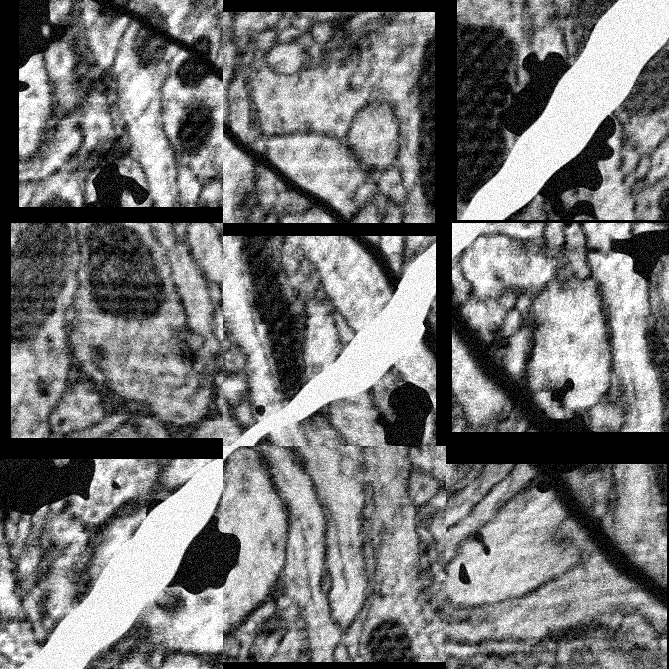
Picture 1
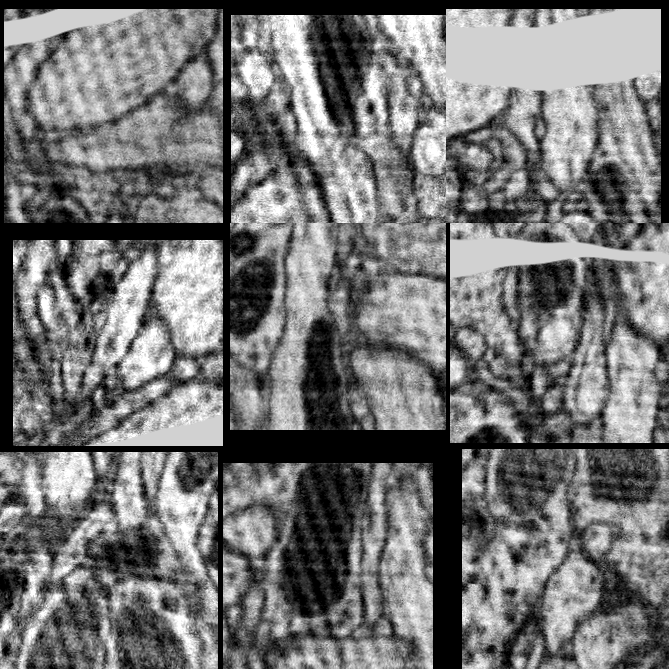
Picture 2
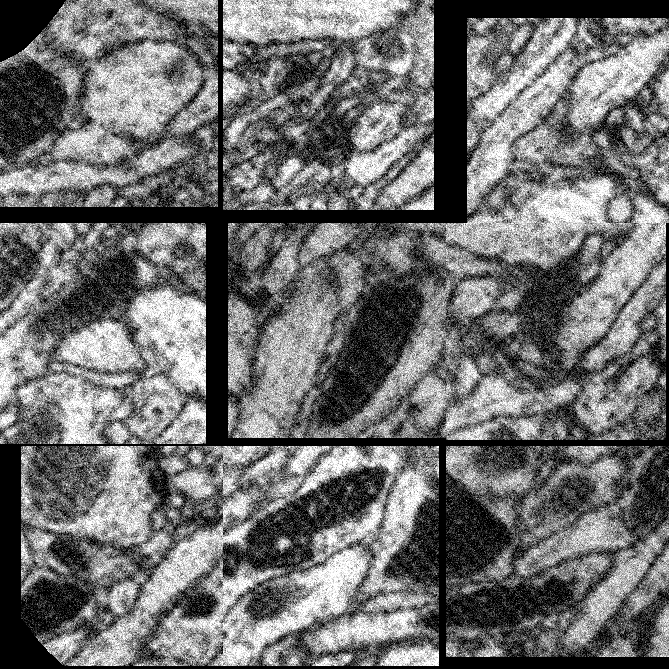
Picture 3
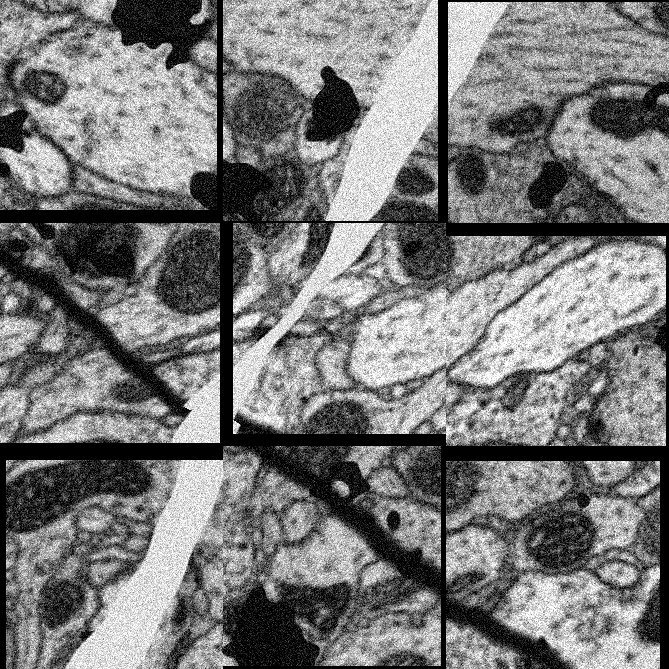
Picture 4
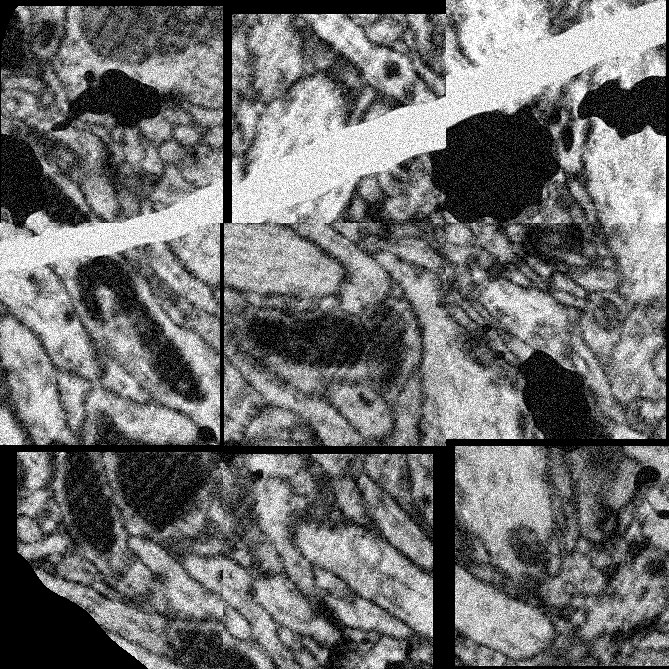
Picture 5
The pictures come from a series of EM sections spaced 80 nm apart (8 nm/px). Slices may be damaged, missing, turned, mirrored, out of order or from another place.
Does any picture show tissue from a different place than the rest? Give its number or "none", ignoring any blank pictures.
4

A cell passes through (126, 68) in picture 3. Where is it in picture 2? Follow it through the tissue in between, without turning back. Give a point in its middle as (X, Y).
(190, 293)

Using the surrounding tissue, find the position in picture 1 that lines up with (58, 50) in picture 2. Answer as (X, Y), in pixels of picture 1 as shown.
(492, 525)

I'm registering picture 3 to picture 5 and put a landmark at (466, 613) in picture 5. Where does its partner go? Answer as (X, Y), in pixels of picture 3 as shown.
(645, 257)

